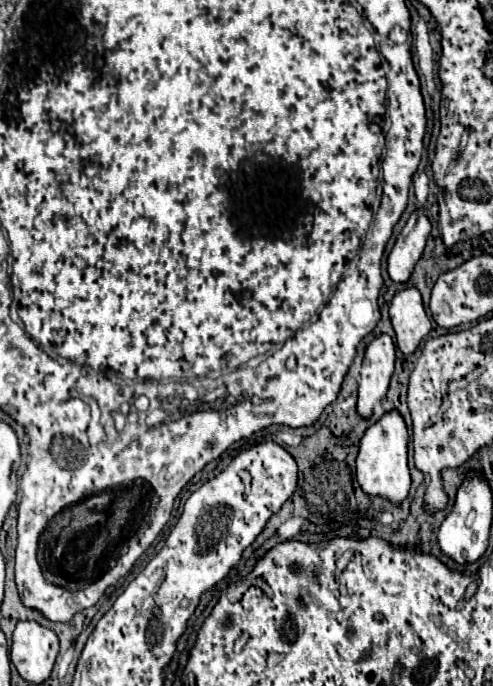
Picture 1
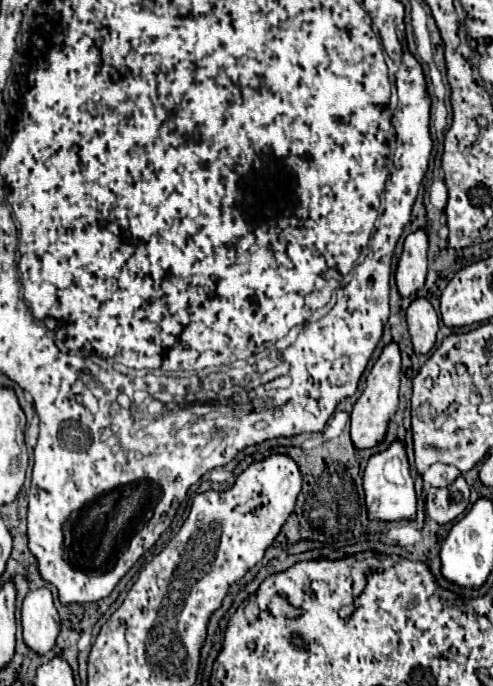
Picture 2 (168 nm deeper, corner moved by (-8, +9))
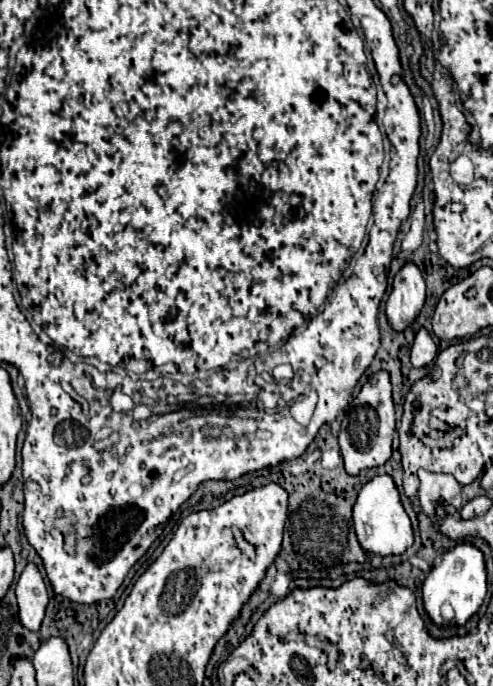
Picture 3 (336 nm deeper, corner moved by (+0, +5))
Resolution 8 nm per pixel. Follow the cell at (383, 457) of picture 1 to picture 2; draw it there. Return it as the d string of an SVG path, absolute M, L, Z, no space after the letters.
M398 440L392 442L388 450L374 454L368 460L368 466L364 472L364 494L366 494L366 508L368 508L370 520L396 522L396 520L414 520L416 518L416 492L414 492L410 464L408 464L402 442L398 442Z

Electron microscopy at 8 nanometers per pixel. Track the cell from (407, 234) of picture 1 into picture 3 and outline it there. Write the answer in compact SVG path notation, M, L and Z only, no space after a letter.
M406 262L392 280L392 292L386 300L386 316L394 330L404 330L420 314L426 298L422 272L414 262Z

